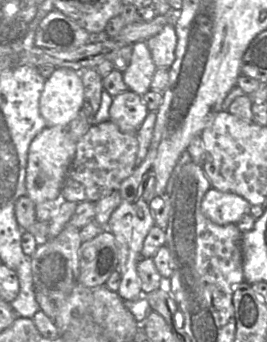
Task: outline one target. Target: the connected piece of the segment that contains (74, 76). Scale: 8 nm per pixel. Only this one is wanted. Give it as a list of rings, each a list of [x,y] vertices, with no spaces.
[[[57,67],[46,79],[39,100],[39,110],[48,126],[66,127],[81,111],[84,87],[77,71]]]

